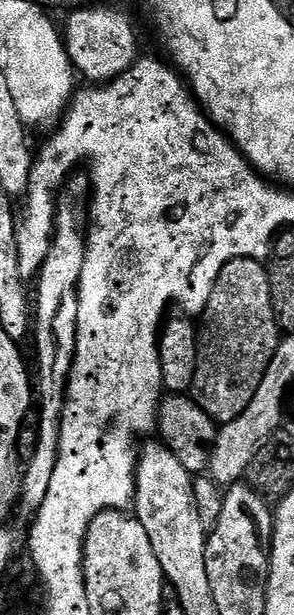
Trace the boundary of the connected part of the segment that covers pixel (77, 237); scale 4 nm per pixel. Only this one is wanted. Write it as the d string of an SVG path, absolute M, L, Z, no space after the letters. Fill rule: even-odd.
M77 172L68 179L65 191L57 198L57 223L53 226L53 243L49 251L44 251L43 261L36 275L37 296L35 292L35 321L31 326L31 343L37 349L37 370L35 366L35 418L37 414L37 443L33 446L33 455L29 458L29 466L24 467L21 480L20 505L26 506L30 512L40 510L47 496L47 488L51 488L51 476L55 476L55 464L59 456L59 440L61 439L61 421L65 411L65 399L69 392L69 373L73 367L73 357L77 354L77 325L79 324L79 280L83 276L83 260L85 259L85 240L87 237L87 199L91 194L89 175Z

